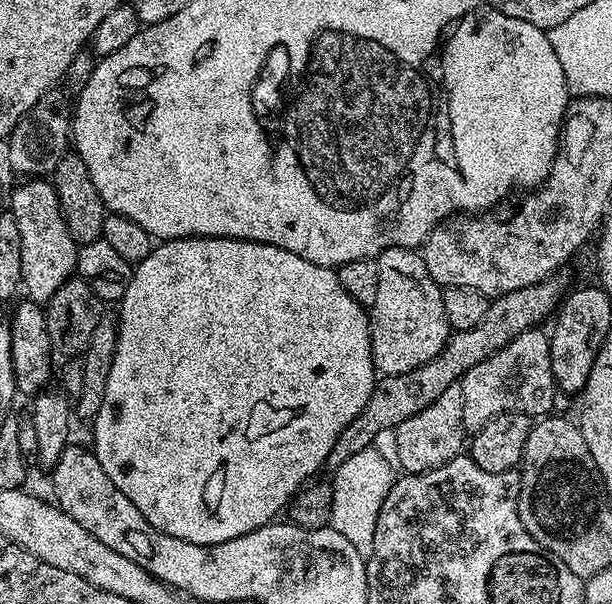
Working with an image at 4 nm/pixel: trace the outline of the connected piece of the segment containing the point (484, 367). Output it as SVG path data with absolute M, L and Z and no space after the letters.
M536 327L517 335L501 351L477 363L463 376L461 395L465 399L463 427L473 435L502 413L524 413L532 419L542 419L555 409L557 390L551 362L551 338Z

